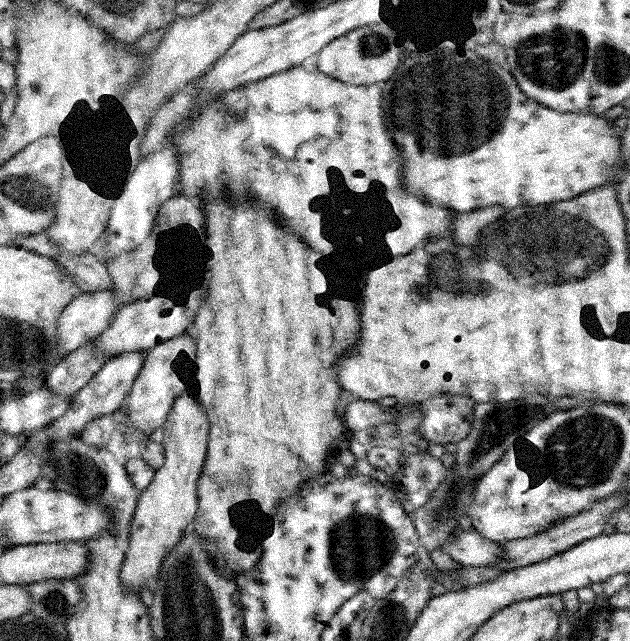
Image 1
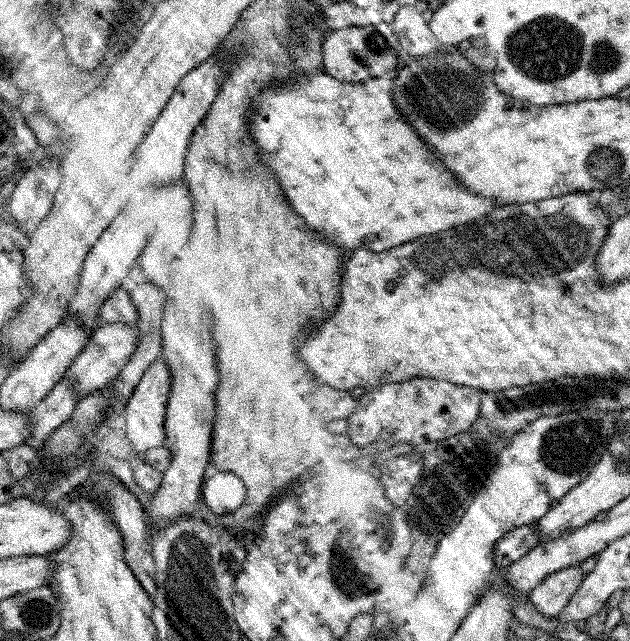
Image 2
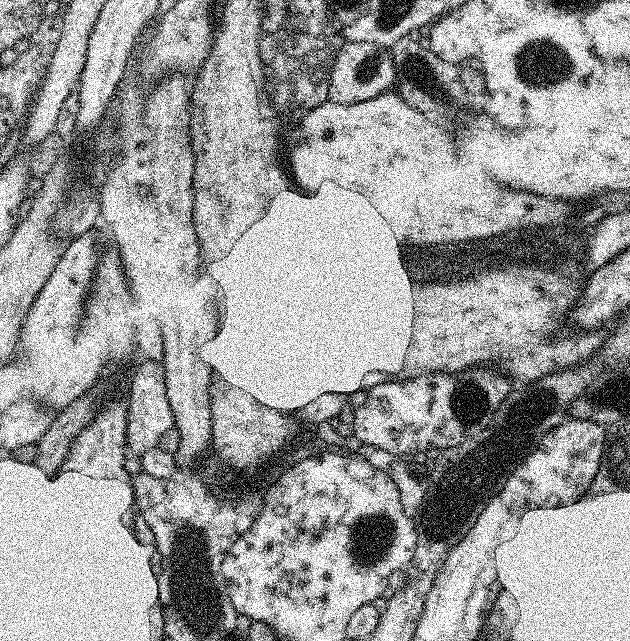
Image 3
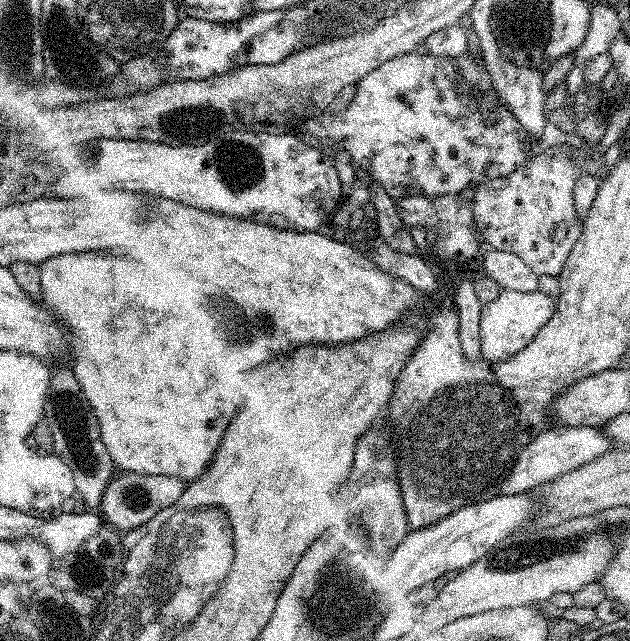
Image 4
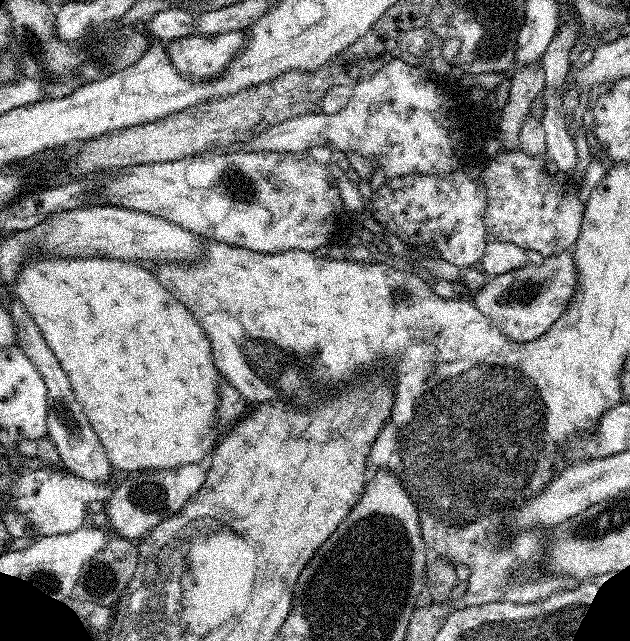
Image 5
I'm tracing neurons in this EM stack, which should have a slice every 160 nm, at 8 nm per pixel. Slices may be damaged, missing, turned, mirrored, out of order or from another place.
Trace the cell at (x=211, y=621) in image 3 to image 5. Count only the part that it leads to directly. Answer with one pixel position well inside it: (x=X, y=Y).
(x=531, y=201)

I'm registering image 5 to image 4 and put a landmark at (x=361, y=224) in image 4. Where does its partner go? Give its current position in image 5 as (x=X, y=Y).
(x=359, y=228)

